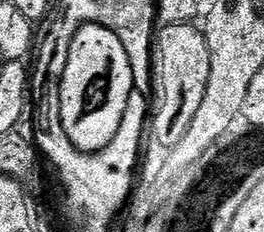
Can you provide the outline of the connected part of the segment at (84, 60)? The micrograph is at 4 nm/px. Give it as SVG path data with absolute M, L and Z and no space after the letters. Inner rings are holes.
M85 24L69 47L67 70L61 80L59 115L64 139L86 154L98 154L110 147L121 128L129 96L135 91L133 67L123 42L101 24Z

